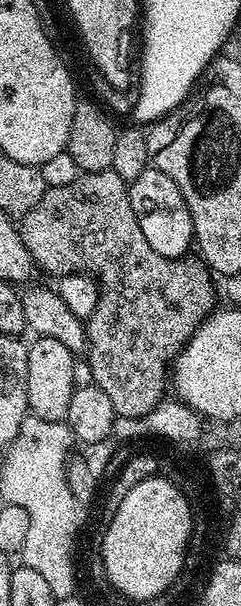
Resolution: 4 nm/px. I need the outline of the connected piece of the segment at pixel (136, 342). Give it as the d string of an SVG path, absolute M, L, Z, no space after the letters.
M103 170L93 174L81 173L80 177L74 180L74 184L62 184L62 188L45 189L42 200L38 200L38 204L34 208L30 208L30 212L26 212L24 218L19 219L18 229L22 244L28 250L33 263L39 269L41 266L46 273L52 274L51 276L91 274L96 279L100 295L96 300L96 307L86 320L86 355L88 354L88 370L92 373L92 378L90 378L91 385L97 386L102 392L106 392L110 398L110 404L113 405L114 414L120 418L138 418L150 412L166 398L166 387L170 382L172 361L179 356L180 349L190 340L190 336L199 328L200 323L212 313L217 305L216 290L212 287L214 278L208 267L204 265L203 261L197 260L195 257L192 259L192 256L183 258L158 256L158 252L154 252L154 248L150 248L150 244L146 244L146 236L142 236L142 228L138 224L138 216L134 216L134 208L130 208L128 187L113 170Z

